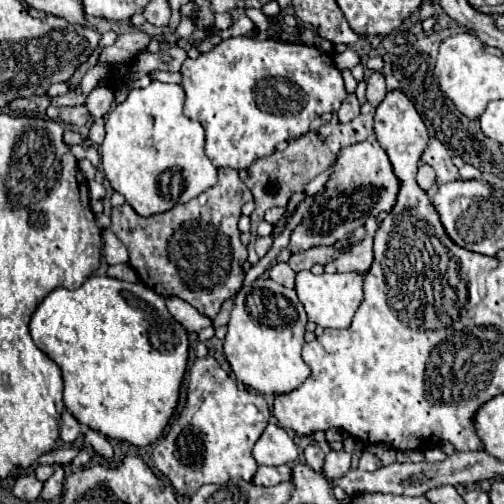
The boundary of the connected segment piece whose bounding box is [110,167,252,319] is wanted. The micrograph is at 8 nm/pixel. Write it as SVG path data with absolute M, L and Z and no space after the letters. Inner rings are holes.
M218 169L218 183L210 189L206 189L196 199L172 207L168 213L152 215L152 217L140 217L128 203L122 207L112 209L112 225L110 231L126 245L130 255L130 265L138 273L140 281L148 285L150 289L158 289L164 297L180 297L186 303L190 303L194 309L198 309L204 317L214 319L220 311L222 303L238 293L238 289L244 283L244 269L240 263L240 257L246 257L246 247L240 243L240 231L236 227L240 209L246 201L252 199L252 193L248 193L248 187L240 181L236 169Z

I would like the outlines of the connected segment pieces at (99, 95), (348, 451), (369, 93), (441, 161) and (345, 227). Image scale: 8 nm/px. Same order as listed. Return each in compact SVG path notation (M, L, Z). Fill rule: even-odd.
M94 89L86 99L86 107L90 115L96 119L106 117L106 113L112 109L112 103L114 103L114 91L110 89Z
M354 437L344 439L344 449L342 451L330 451L326 455L326 463L322 473L326 475L328 481L336 481L340 477L344 477L350 471L350 461L352 461L352 453L360 449L358 441Z
M372 73L366 81L368 89L366 89L366 97L368 97L368 103L378 107L386 95L386 83L384 83L384 77L382 73Z
M430 139L426 151L422 153L422 161L428 163L436 171L436 175L438 175L436 183L438 185L458 179L458 169L454 167L454 163L452 163L452 159L450 159L444 143L440 143L436 139Z
M370 137L362 143L350 145L340 153L334 163L334 173L326 183L326 191L316 199L310 213L294 229L290 237L288 251L306 251L318 245L334 245L338 239L348 237L348 233L366 223L366 215L390 213L400 191L400 179L394 175L392 163L380 143Z

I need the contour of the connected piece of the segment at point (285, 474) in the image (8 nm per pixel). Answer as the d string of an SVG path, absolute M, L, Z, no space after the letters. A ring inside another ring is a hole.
M282 465L282 467L258 467L252 483L260 485L260 487L272 487L278 485L282 481L290 479L290 467Z

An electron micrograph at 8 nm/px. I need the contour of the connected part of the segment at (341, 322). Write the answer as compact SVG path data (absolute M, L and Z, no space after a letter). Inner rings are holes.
M300 271L296 275L296 293L306 309L308 321L322 329L344 329L350 325L360 301L362 301L362 275L358 273L322 273L312 275L310 271Z

